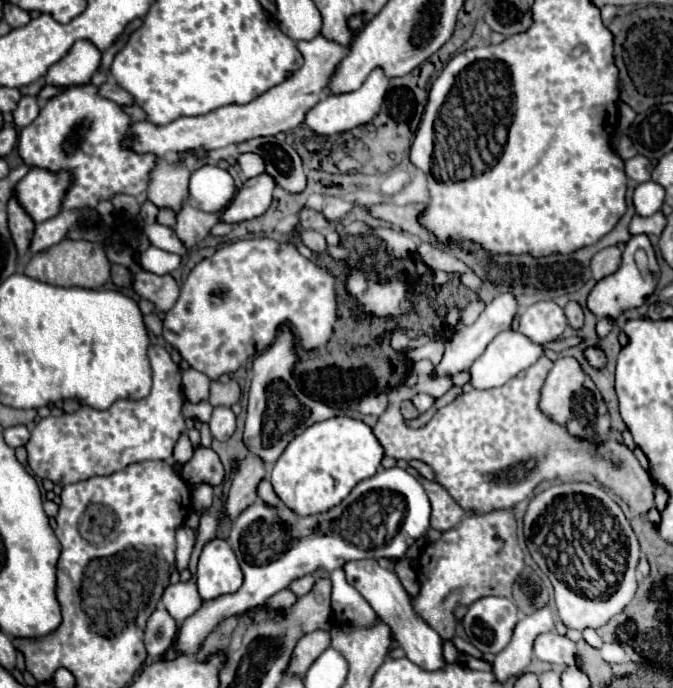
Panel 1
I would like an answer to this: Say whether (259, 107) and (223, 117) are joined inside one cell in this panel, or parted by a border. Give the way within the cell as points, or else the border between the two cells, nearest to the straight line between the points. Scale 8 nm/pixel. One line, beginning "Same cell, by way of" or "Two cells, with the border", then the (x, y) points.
Same cell, by way of (240, 109)

